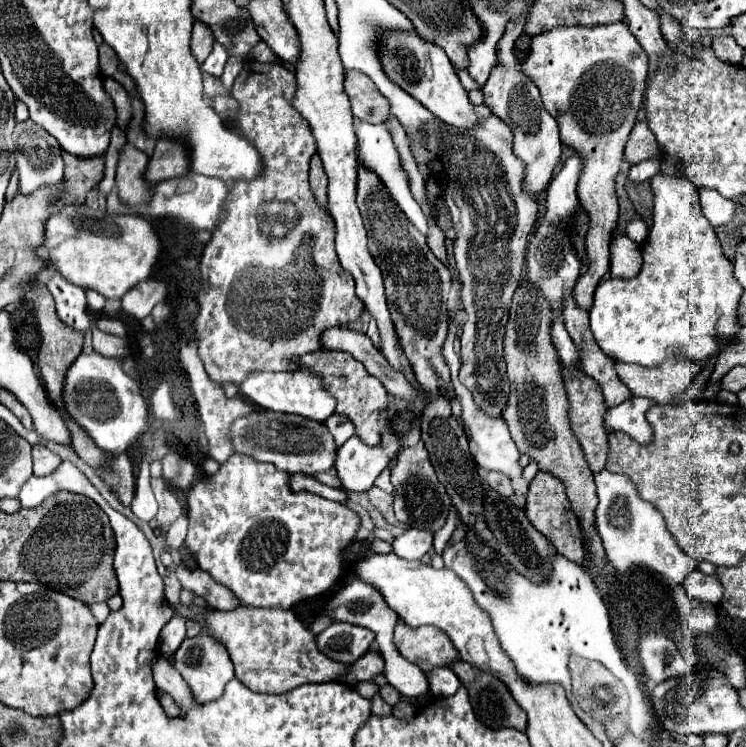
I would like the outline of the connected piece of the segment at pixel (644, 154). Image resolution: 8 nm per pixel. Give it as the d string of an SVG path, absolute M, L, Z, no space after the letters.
M642 119L634 125L626 149L624 149L624 157L630 165L642 163L642 161L650 161L650 159L660 159L662 149L654 137L654 133L648 129L648 121Z

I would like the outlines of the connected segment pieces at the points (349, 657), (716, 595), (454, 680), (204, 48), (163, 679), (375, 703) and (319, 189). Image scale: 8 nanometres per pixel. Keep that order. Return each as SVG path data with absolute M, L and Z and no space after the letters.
M332 623L320 635L316 635L316 645L320 653L336 663L354 663L368 651L374 637L368 629L358 625Z
M694 569L694 573L684 579L684 589L688 597L704 601L704 603L712 603L712 605L718 605L722 597L720 581L716 581L714 575L704 575L698 569Z
M450 667L432 669L432 671L426 673L426 677L428 677L428 683L430 683L430 691L436 697L450 697L460 687L460 679L452 673Z
M194 23L194 29L192 29L192 41L190 41L190 51L192 55L196 57L196 61L202 65L204 59L210 55L210 49L212 49L212 31L206 27L206 25L200 25L200 23Z
M162 655L152 659L152 673L154 673L154 683L158 689L170 693L176 701L176 705L182 709L182 713L186 713L190 707L196 707L198 703L192 701L192 693L186 685L186 681L182 679L182 675L174 669L172 663L168 663L168 659L164 659Z
M378 693L370 699L370 703L372 703L372 713L376 713L376 715L388 715L388 713L392 713L392 707Z
M312 157L310 161L310 189L314 193L316 203L326 209L326 189L328 189L328 177L324 177L324 169L320 165L320 157Z

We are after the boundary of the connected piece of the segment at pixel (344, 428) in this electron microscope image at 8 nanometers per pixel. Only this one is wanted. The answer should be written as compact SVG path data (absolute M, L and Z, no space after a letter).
M330 415L326 421L324 421L328 433L334 437L334 443L336 447L342 447L344 441L348 441L352 435L354 435L354 429L352 429L352 423L348 421L348 417L340 417L340 415Z

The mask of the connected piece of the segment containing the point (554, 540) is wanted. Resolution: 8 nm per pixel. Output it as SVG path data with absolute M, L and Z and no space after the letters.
M538 473L532 479L528 495L526 495L524 513L526 513L528 521L556 547L558 555L564 555L566 559L580 563L580 565L584 563L584 549L582 549L582 541L580 541L580 525L578 525L576 515L572 513L572 509L568 505L564 485L560 485L560 481L556 481L556 477L548 475L548 473Z

